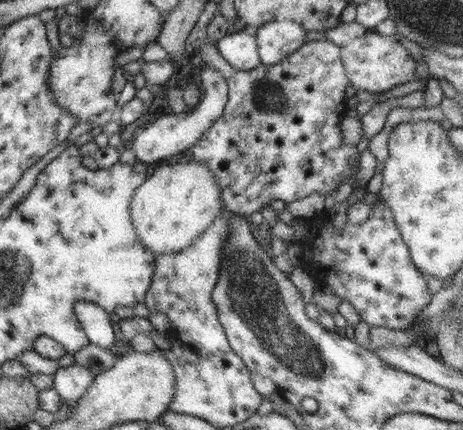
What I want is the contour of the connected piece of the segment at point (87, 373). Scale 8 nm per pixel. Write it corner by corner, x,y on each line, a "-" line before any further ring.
74,362
70,366
60,367
53,374
53,387
71,409
85,398
86,389
92,384
94,375
91,370

